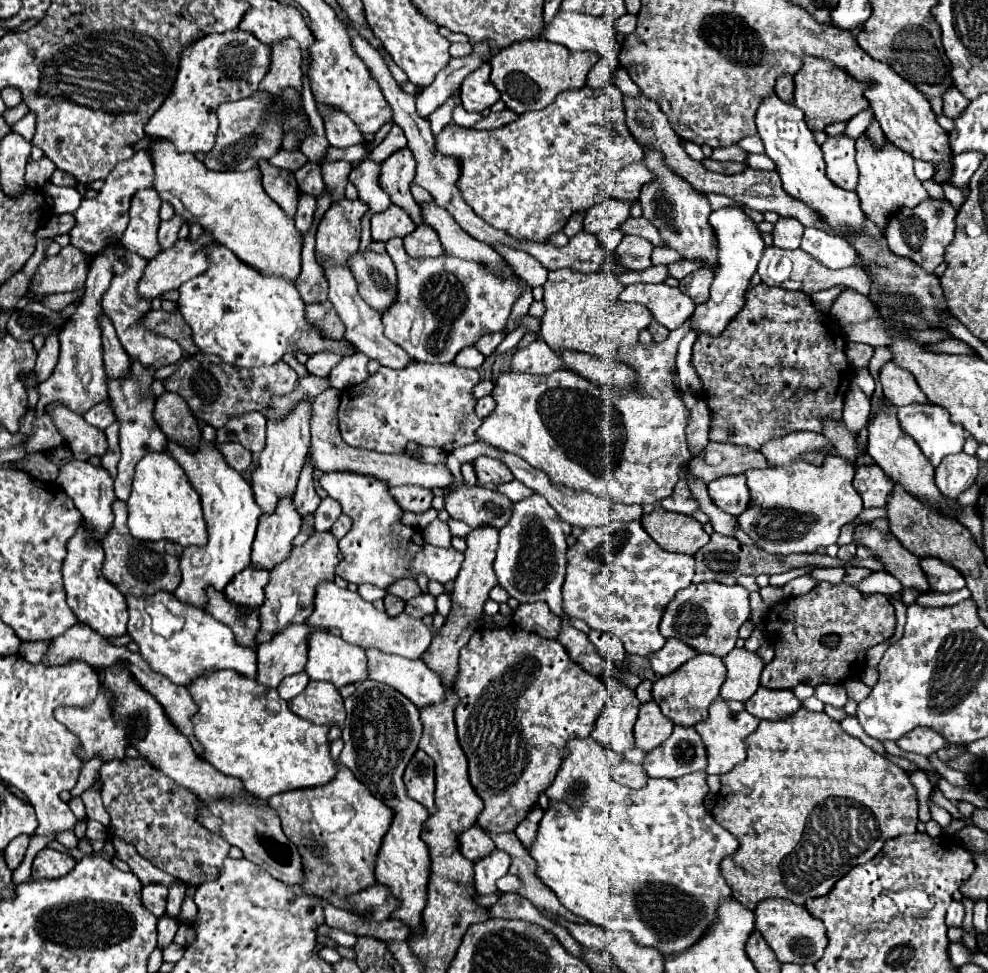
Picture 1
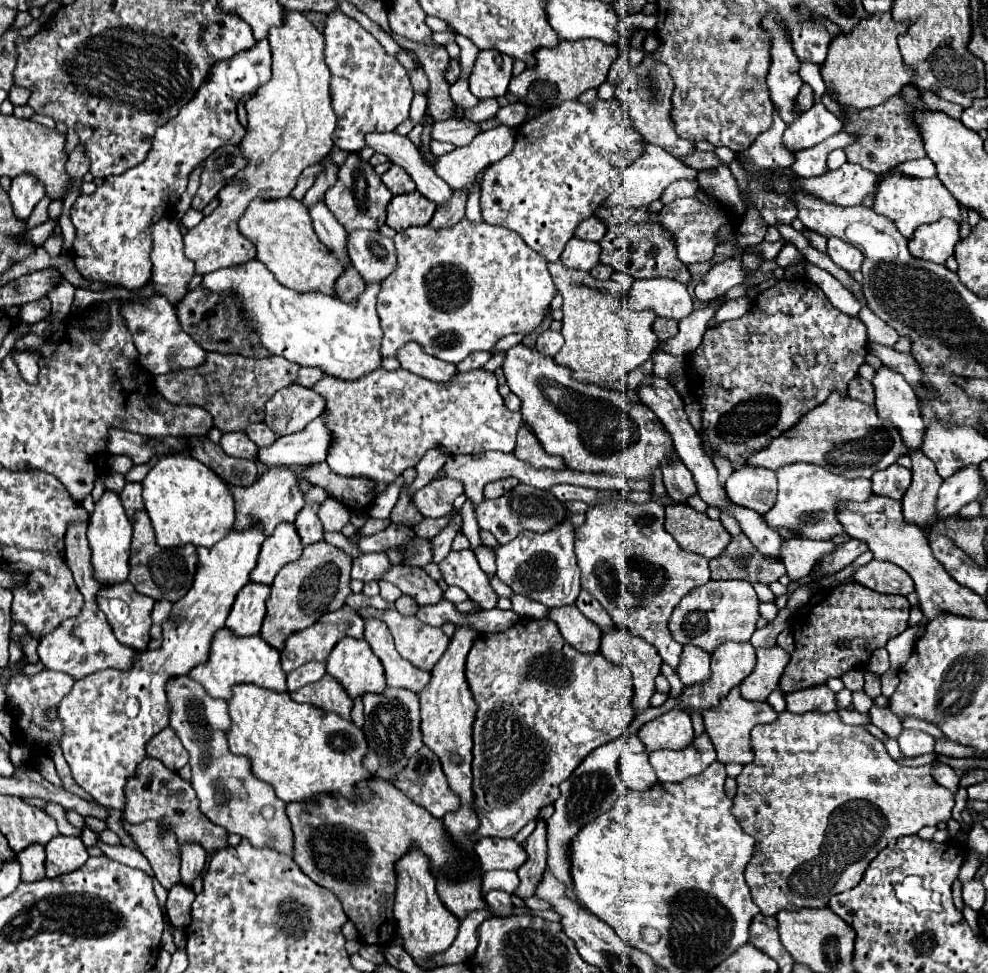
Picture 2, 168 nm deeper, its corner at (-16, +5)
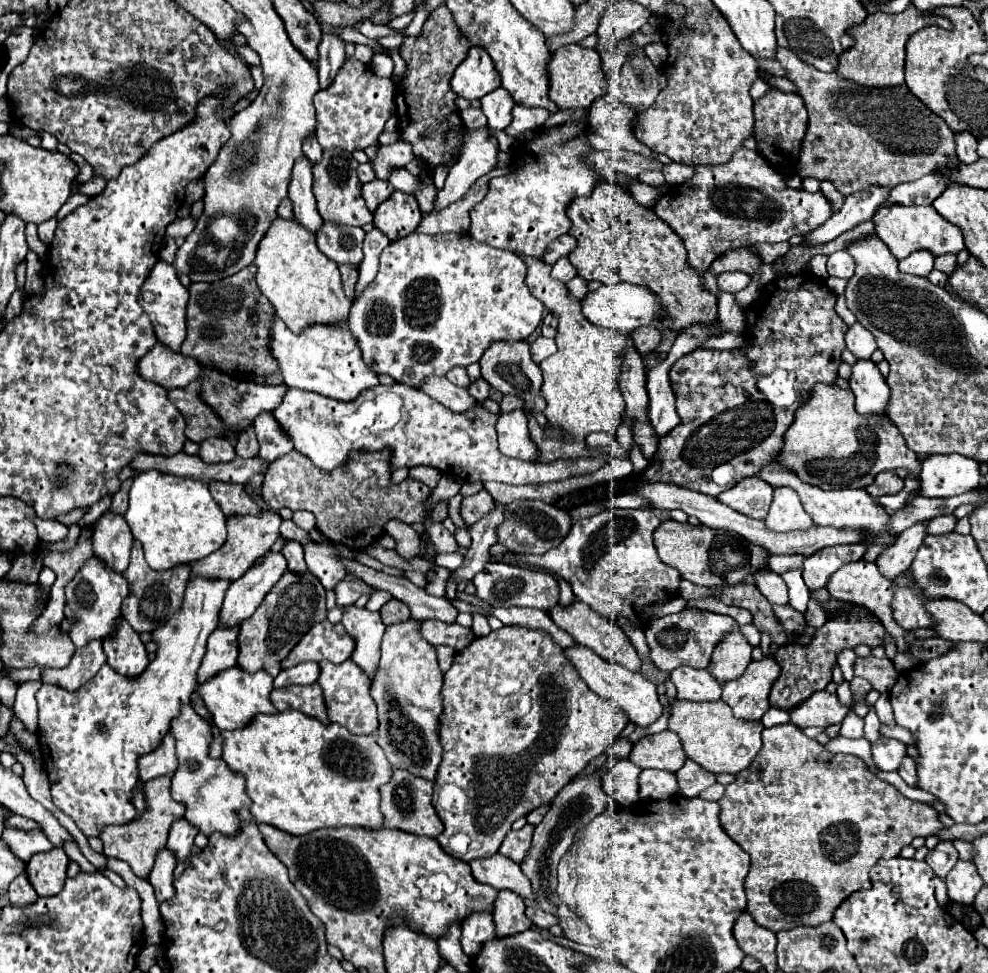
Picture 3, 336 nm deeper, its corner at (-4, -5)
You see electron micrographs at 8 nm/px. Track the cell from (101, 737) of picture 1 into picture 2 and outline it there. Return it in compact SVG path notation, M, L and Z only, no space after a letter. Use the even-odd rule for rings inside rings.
M252 523L248 529L236 529L232 527L222 541L218 541L214 547L198 547L198 571L194 575L194 583L190 591L184 595L184 599L176 601L172 609L172 619L176 623L164 623L164 641L162 647L156 653L140 653L136 657L130 671L120 669L108 669L108 671L96 671L80 681L74 683L68 697L60 703L60 719L64 721L64 737L62 737L62 753L72 769L72 775L76 783L88 791L98 805L112 807L112 809L124 809L124 783L130 775L136 773L138 763L146 757L146 743L158 735L162 729L168 727L167 694L165 693L166 681L170 677L188 675L188 669L196 667L198 663L206 661L210 651L210 641L214 633L224 625L232 603L238 595L238 591L250 581L250 573L256 567L260 545L264 543L266 533L260 523Z

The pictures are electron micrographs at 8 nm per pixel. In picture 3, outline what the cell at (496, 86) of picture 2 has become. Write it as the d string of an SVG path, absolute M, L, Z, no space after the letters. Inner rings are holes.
M470 47L466 59L456 67L452 77L452 89L456 95L472 101L482 99L490 91L500 87L500 75L492 57L482 47Z

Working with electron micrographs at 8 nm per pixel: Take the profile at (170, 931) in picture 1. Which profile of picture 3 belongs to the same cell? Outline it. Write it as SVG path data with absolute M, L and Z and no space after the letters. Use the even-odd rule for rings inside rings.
M164 847L164 851L160 851L160 855L156 855L156 863L148 875L148 881L154 887L154 895L156 895L158 903L170 899L174 893L174 889L172 889L174 867L176 867L176 857L172 855L172 851L168 851L168 847Z

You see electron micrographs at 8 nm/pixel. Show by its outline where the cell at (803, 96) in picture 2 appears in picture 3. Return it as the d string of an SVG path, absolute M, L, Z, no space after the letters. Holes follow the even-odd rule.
M770 87L764 97L754 101L754 139L758 153L766 159L766 163L780 173L792 173L794 163L800 157L800 141L806 135L808 115L804 101L796 93L784 93L776 87Z

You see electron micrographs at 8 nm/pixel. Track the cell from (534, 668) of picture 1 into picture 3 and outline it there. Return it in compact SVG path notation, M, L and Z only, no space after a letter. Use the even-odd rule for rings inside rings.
M506 625L492 631L488 637L474 639L464 651L456 653L452 667L444 673L442 697L442 763L434 781L432 803L444 823L444 833L436 841L446 853L450 853L448 839L456 833L468 835L472 839L472 849L462 855L454 853L466 863L494 855L518 817L524 817L536 807L550 803L576 773L580 773L592 759L602 755L614 743L628 723L624 711L590 691L576 667L564 655L564 649L556 645L546 631L518 625ZM522 697L530 697L530 703L522 703ZM440 785L460 785L466 793L466 807L444 809Z

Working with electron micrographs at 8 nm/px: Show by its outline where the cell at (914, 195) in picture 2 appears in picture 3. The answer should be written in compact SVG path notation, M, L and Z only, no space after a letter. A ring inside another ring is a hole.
M892 205L892 207L880 207L876 215L872 217L876 223L876 233L878 237L888 245L890 253L900 261L906 259L914 251L932 251L934 257L946 255L946 253L960 253L964 249L964 239L962 231L948 223L934 207L904 207L904 205Z

